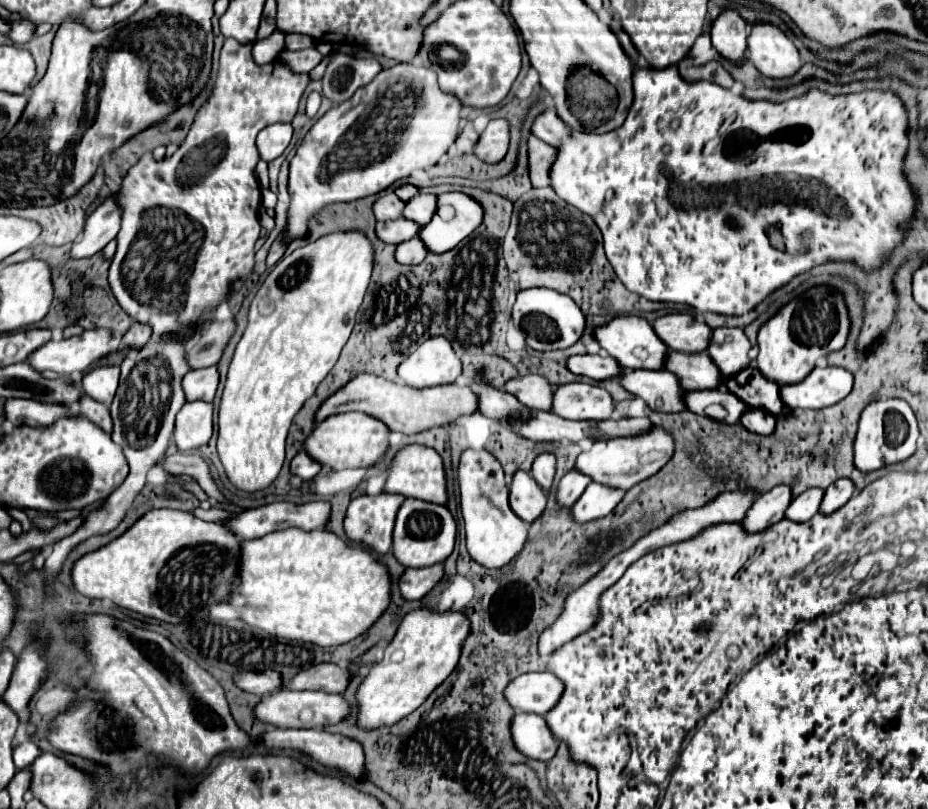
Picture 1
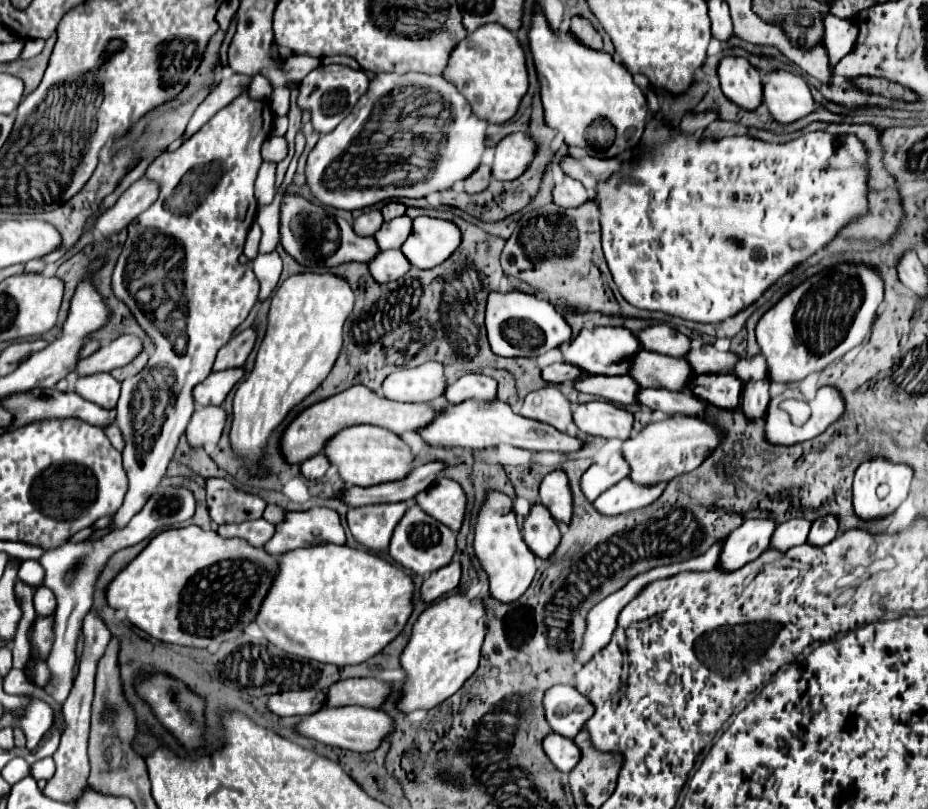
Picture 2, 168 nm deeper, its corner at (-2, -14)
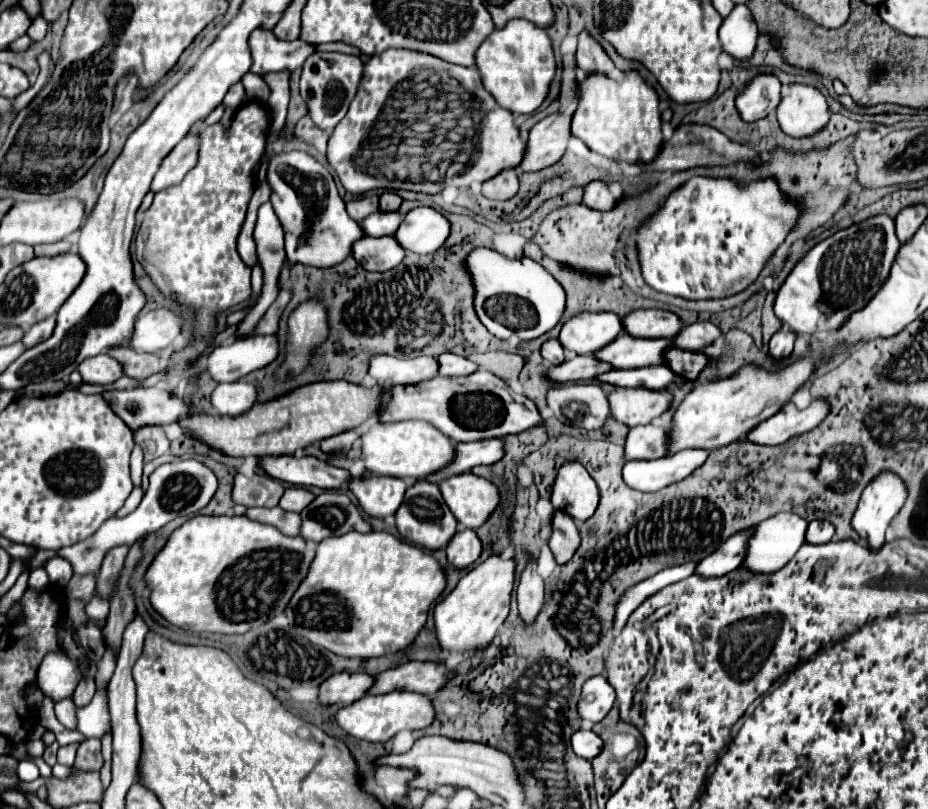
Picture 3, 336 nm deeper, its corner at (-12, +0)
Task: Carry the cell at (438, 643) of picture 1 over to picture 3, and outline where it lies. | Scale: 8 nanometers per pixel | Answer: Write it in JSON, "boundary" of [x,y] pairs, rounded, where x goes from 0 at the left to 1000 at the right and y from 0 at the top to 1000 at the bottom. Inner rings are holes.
{"boundary":[[[528,686],[522,696],[513,698],[504,711],[496,716],[491,728],[483,733],[470,750],[470,780],[476,802],[522,802],[532,790],[537,775],[545,768],[550,758],[550,735],[554,728],[554,691],[539,691],[539,686]]]}

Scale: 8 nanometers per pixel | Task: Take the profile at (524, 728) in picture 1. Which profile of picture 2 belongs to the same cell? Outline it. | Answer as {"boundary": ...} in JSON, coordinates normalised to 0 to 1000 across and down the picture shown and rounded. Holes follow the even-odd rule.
{"boundary":[[[591,906],[584,916],[584,926],[597,948],[608,956],[612,956],[625,938],[625,926],[616,918],[616,913],[610,913],[601,906]]]}

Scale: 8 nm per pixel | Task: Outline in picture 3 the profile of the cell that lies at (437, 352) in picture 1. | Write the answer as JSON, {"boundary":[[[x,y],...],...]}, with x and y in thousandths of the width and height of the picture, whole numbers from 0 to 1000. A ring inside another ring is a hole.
{"boundary":[[[409,436],[399,441],[397,461],[407,471],[407,476],[440,476],[472,464],[472,449],[468,441],[457,439],[446,444],[431,444]]]}

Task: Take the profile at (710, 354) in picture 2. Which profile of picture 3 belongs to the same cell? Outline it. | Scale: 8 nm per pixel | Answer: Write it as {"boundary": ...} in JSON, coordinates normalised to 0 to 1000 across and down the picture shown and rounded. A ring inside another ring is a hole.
{"boundary":[[[759,397],[759,399],[739,402],[724,422],[728,422],[728,429],[731,429],[731,431],[754,434],[754,431],[759,431],[761,426],[765,426],[774,414],[776,414],[776,407],[774,407],[769,399]]]}

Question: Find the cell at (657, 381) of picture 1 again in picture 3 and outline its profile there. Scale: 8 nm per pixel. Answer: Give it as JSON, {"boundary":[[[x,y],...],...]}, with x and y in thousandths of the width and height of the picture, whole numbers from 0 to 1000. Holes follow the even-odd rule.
{"boundary":[[[621,439],[606,451],[593,454],[588,459],[588,468],[593,473],[621,473],[621,471],[638,471],[642,464],[659,456],[655,449],[640,444],[638,439]]]}

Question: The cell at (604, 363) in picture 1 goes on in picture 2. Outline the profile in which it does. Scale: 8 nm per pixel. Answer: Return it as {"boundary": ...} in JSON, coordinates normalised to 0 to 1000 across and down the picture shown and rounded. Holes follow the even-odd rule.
{"boundary":[[[595,449],[584,456],[584,466],[591,473],[608,473],[608,471],[623,471],[627,464],[627,456],[614,451],[614,449]]]}

